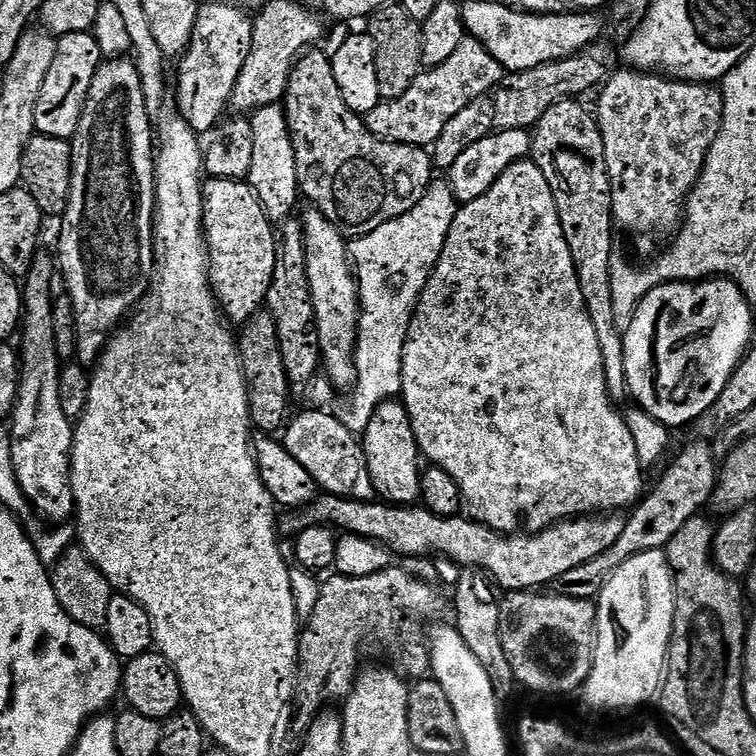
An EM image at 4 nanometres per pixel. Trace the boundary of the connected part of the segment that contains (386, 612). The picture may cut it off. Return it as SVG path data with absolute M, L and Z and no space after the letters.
M399 566L369 576L332 574L328 578L328 581L320 584L314 612L302 624L294 716L290 732L282 738L282 750L286 754L293 755L297 751L298 741L303 739L314 720L325 711L324 704L331 700L347 700L361 667L360 647L371 632L373 638L392 655L391 667L405 677L427 677L432 666L432 653L424 623L439 610L440 596L426 581L411 576Z

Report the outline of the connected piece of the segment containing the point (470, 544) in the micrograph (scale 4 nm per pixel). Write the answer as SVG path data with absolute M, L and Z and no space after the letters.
M320 494L304 508L285 511L279 517L278 528L285 537L292 538L315 524L328 524L344 534L380 540L397 557L432 556L465 568L481 568L492 576L500 590L510 593L543 589L562 578L562 574L574 570L574 566L582 566L582 562L598 558L598 554L610 550L610 546L618 542L625 523L625 517L620 514L589 514L561 520L541 532L505 534L495 532L490 526L464 514L436 516L423 506L358 501Z

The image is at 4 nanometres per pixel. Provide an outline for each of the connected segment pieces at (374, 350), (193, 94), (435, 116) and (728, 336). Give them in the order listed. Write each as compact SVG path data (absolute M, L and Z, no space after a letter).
M433 182L414 210L351 241L350 256L359 283L361 313L356 346L357 382L351 393L352 405L342 419L352 433L364 433L370 418L374 418L374 410L401 395L402 350L412 313L446 246L457 211L458 201L449 184Z
M208 4L199 9L192 40L179 61L180 73L176 76L178 112L198 134L207 134L220 123L225 115L224 107L229 107L234 82L238 82L238 74L242 74L246 54L250 54L253 17L232 4Z
M465 38L446 62L421 71L402 98L385 100L366 113L366 123L372 133L383 140L395 144L431 146L458 110L466 110L474 98L496 87L505 75L504 68L492 57L490 50L482 46L482 42Z
M727 278L660 284L650 290L630 330L623 332L631 399L672 430L704 416L753 343L752 308L743 290Z

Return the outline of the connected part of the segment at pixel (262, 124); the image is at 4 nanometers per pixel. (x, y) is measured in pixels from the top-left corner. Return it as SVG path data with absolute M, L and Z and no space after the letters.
M283 103L262 106L262 110L251 113L254 126L254 155L250 162L247 184L256 191L262 210L268 219L283 222L293 215L296 203L301 203L302 193L298 182L298 162L294 158L294 142L290 138L290 126L284 113Z

